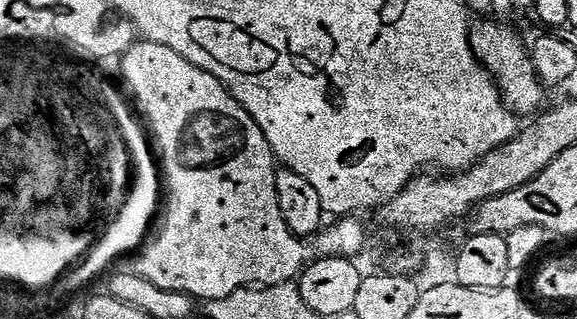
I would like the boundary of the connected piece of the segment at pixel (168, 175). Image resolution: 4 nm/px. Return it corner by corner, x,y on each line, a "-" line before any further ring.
151,40
135,42
123,53
121,62
126,91
149,133
165,189
163,221
159,233
151,236
138,253
139,275
153,286
161,286
161,290
177,290
199,302
224,300
242,288
292,283
311,263
313,253
307,245
310,243
295,236
281,218
275,185
277,161
261,126
249,118
220,80
181,58
177,50
169,50
169,46

